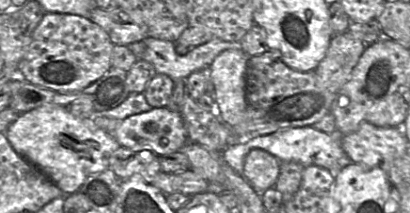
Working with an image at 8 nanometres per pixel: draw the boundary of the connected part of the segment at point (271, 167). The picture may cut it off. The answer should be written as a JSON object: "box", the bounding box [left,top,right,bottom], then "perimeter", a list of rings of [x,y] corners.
{"box":[243,149,279,192],"perimeter":[[[253,149],[245,158],[243,176],[257,192],[274,188],[279,172],[279,160],[265,150]]]}

